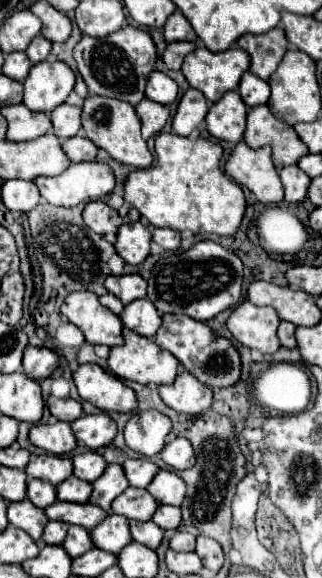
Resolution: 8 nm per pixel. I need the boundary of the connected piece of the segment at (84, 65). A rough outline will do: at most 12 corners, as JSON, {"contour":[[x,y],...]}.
{"contour":[[124,26],[74,46],[92,94],[136,106],[158,50]]}

